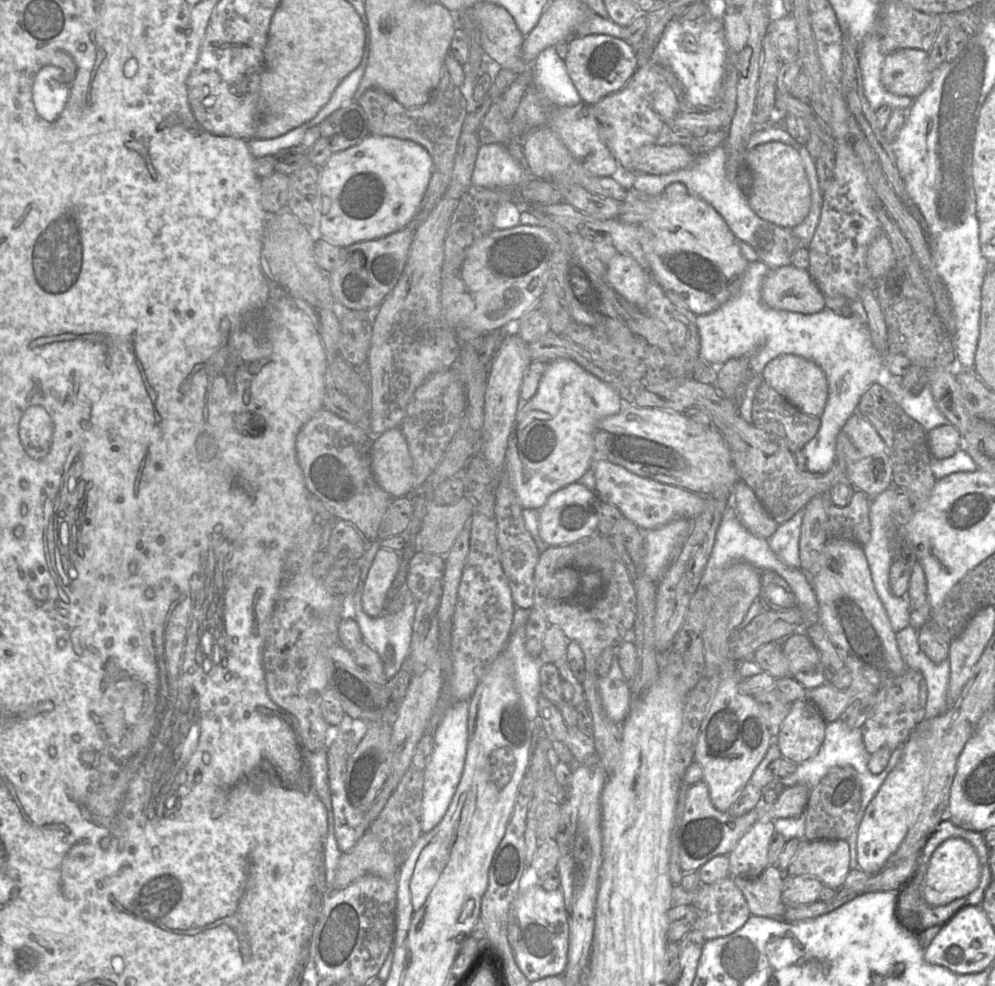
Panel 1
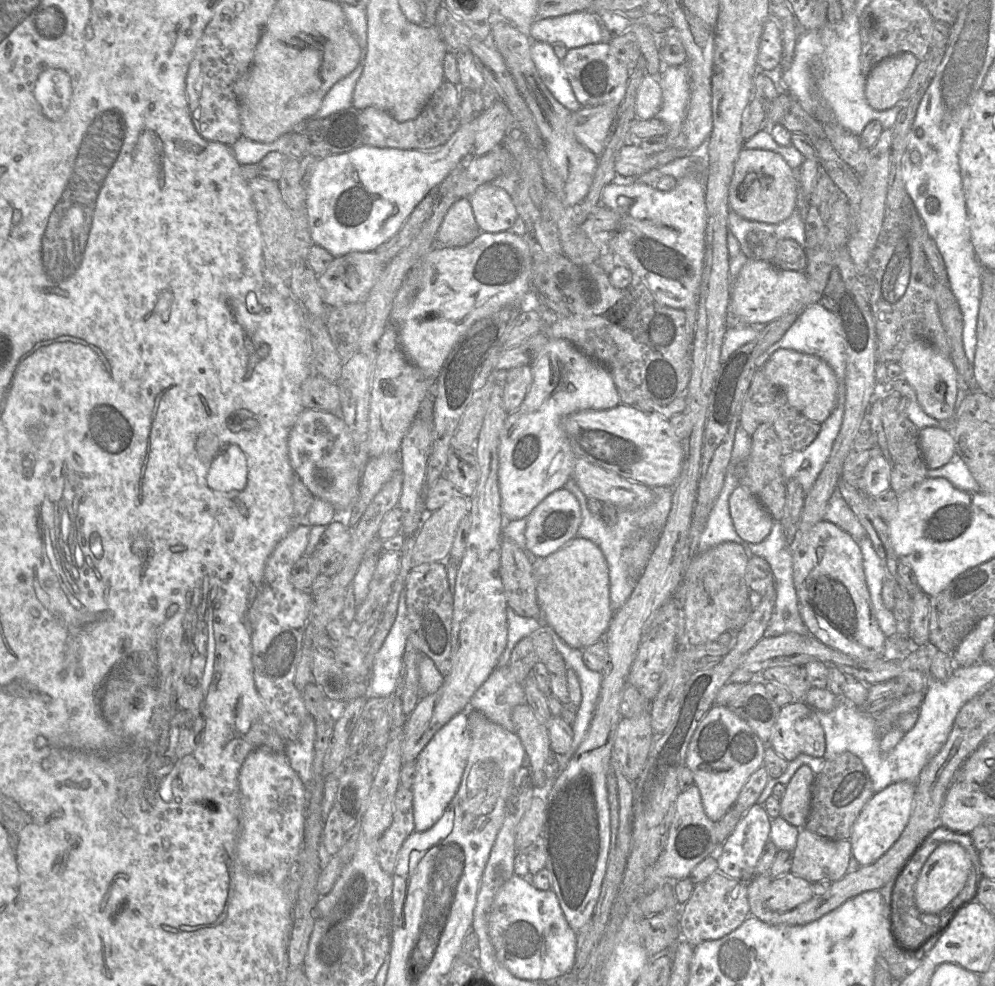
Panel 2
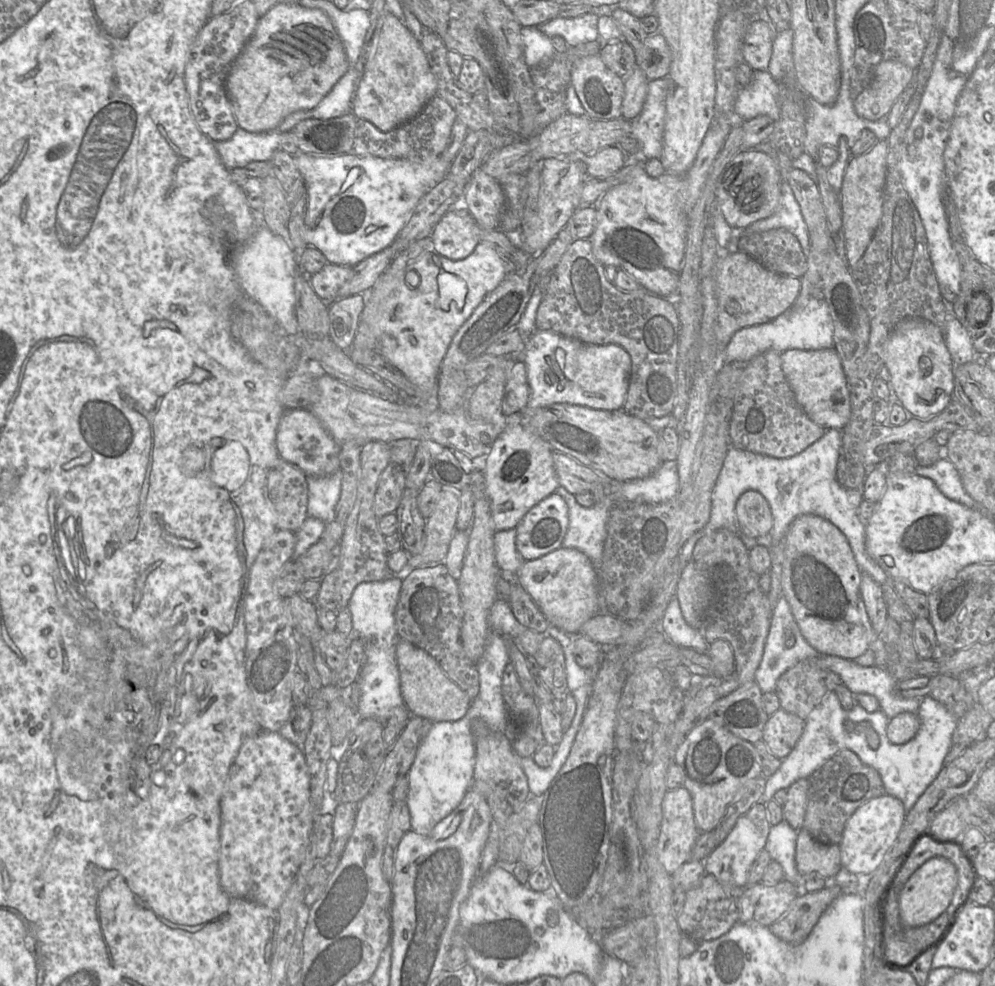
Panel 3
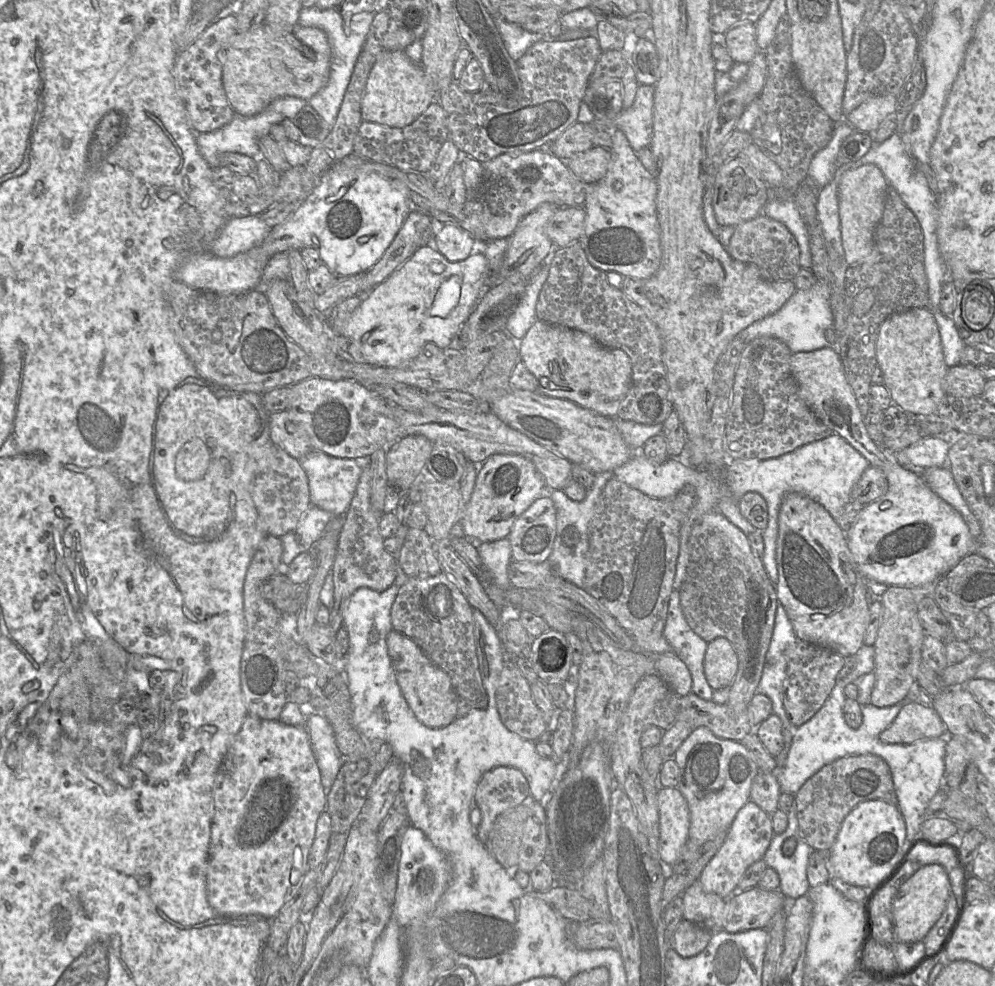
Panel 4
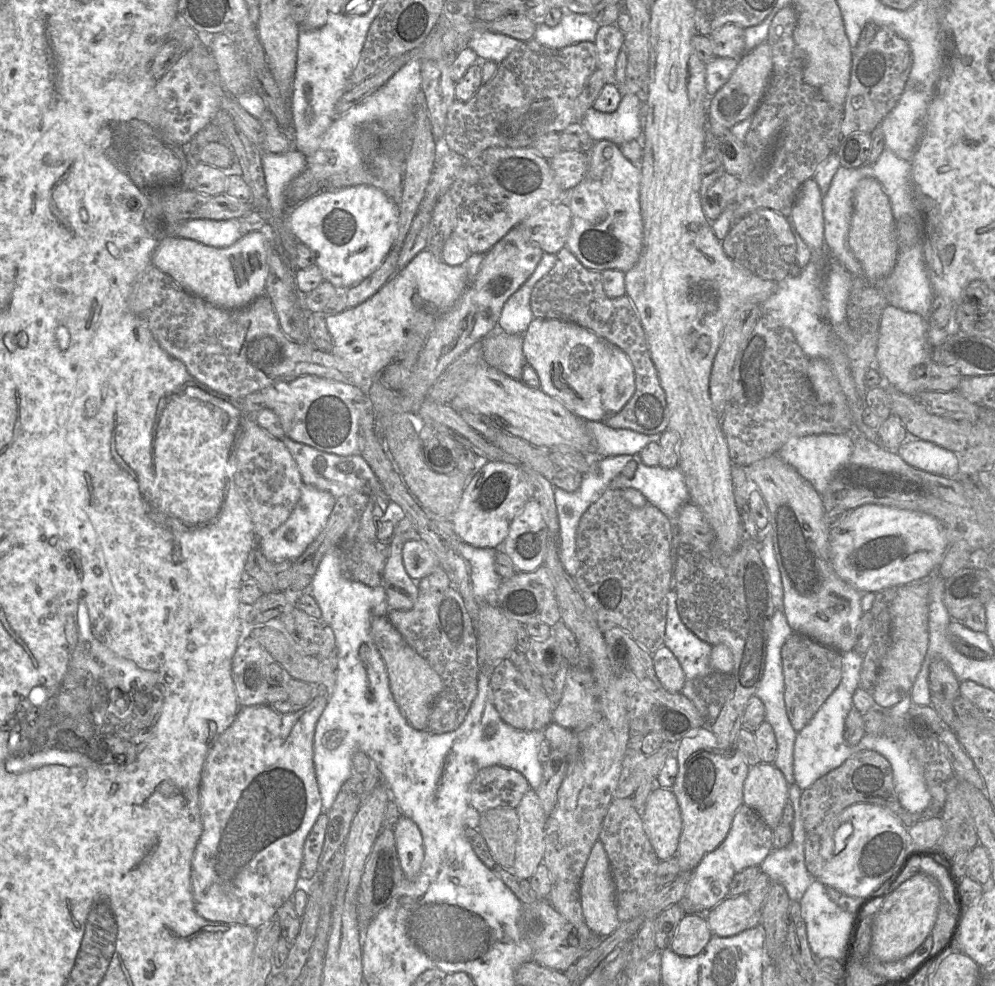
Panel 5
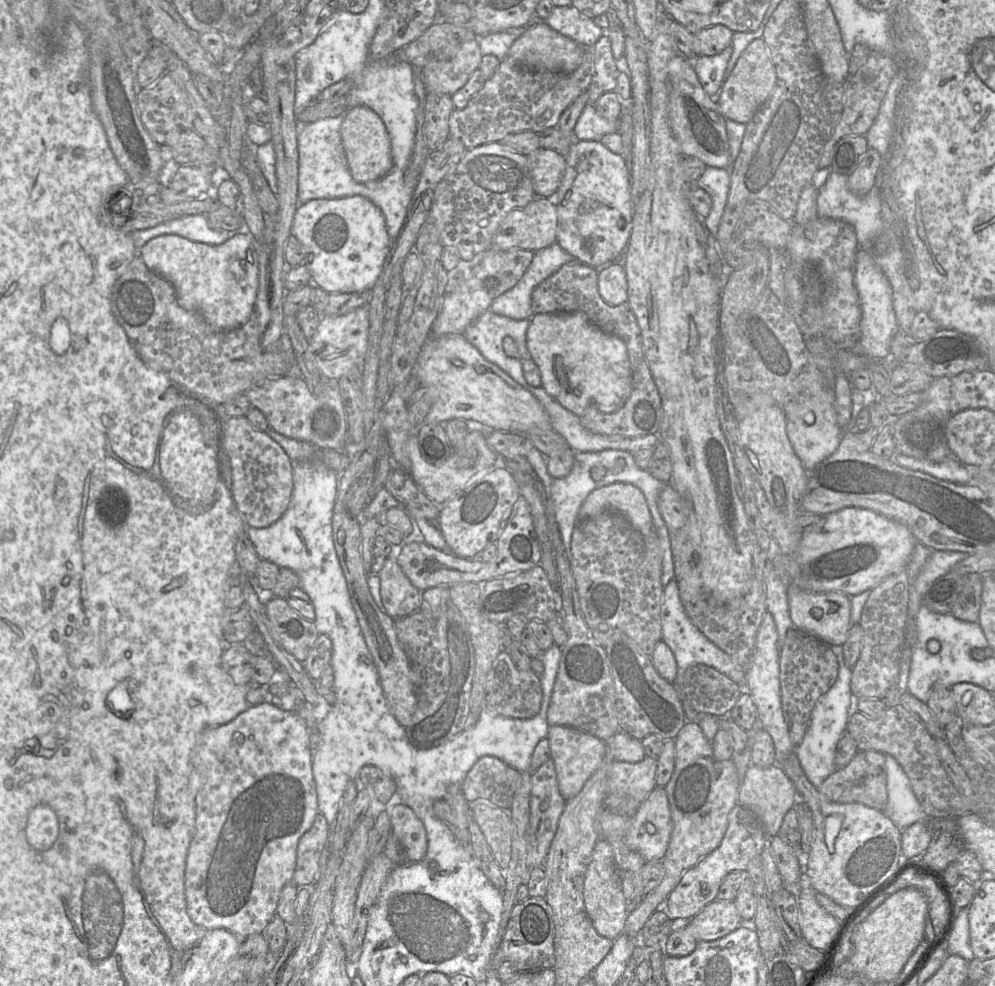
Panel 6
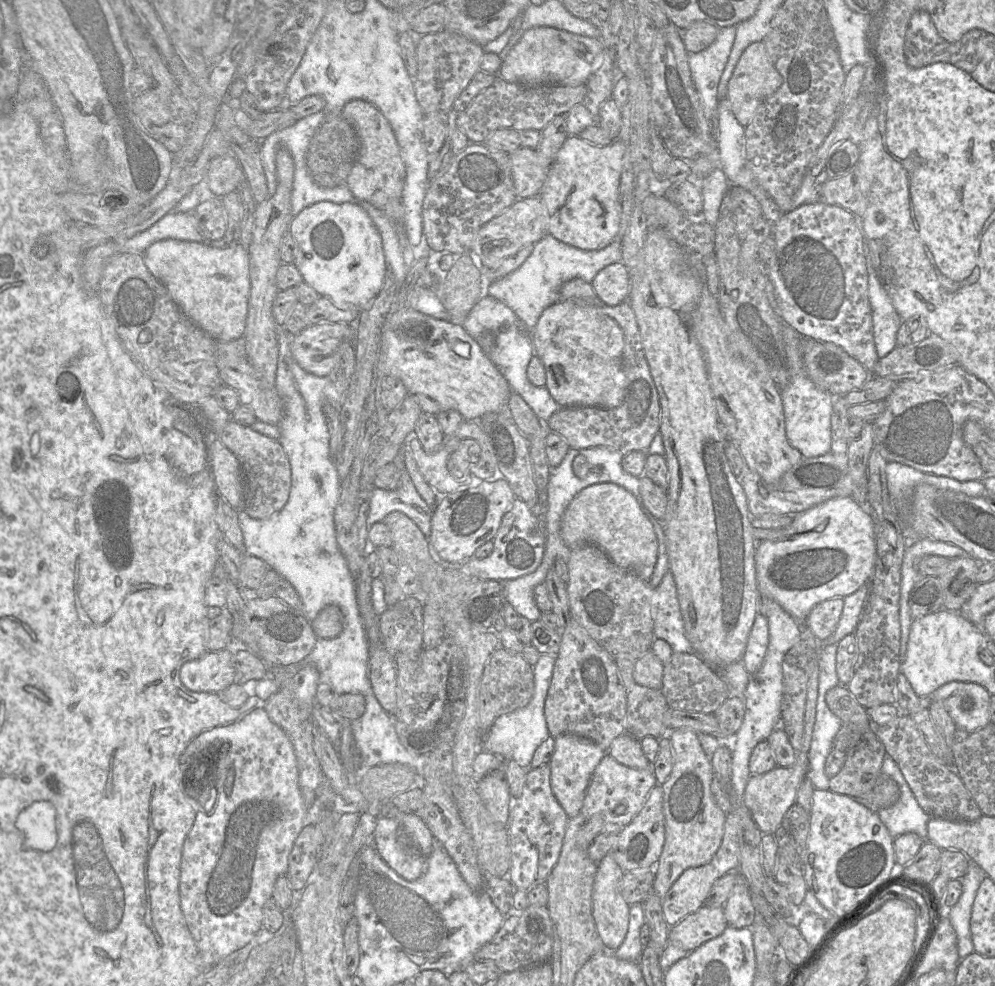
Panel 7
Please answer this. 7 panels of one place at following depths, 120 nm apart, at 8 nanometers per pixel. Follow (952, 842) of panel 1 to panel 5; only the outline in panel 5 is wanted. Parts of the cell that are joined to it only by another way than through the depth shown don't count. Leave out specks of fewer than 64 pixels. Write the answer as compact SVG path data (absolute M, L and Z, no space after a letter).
M926 874L912 876L889 894L873 923L871 954L875 961L895 962L914 952L931 934L938 915L940 891Z

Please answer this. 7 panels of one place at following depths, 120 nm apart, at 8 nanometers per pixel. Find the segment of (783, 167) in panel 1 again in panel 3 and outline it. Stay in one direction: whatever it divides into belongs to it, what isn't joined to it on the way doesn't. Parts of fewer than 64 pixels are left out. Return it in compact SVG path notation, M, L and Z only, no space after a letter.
M742 150L727 164L715 189L716 208L731 228L747 228L773 215L779 205L782 177L772 157L758 150Z

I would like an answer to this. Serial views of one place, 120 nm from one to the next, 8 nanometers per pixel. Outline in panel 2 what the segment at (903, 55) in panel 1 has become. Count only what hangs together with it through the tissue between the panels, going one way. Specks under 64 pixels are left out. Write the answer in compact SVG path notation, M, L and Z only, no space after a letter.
M909 52L881 60L869 73L865 97L874 110L884 111L898 104L918 64Z

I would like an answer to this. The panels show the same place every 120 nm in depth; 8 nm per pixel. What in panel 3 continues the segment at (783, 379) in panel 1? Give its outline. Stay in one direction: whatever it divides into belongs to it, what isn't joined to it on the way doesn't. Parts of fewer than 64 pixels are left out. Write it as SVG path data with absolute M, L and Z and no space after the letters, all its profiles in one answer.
M834 348L821 350L789 349L780 353L783 373L805 414L816 424L841 432L851 416L850 392L841 360Z

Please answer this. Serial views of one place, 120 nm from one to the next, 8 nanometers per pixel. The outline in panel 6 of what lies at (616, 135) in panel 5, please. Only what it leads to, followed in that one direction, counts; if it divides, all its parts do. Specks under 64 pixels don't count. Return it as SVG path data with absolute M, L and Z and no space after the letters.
M588 103L583 109L574 129L576 140L600 141L604 135L617 132L618 121L602 117L593 104Z

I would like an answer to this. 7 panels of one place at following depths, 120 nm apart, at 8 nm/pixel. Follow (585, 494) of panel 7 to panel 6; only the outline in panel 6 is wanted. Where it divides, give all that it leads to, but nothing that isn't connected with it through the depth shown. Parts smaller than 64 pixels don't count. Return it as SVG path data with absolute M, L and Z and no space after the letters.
M613 483L593 490L579 509L579 520L596 517L606 511L614 511L627 519L630 525L642 535L654 534L654 526L645 497L641 490L628 483Z

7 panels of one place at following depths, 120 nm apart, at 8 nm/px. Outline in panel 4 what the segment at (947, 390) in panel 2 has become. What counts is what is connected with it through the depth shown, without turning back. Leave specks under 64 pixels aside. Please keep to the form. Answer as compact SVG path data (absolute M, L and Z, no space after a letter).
M913 308L888 316L879 330L876 358L884 385L898 408L917 418L937 411L946 395L942 382L949 367L944 360L937 322L929 309Z

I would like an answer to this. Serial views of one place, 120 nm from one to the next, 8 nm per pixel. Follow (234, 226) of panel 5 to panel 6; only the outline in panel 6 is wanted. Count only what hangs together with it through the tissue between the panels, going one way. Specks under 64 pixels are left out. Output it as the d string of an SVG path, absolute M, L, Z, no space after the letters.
M198 214L179 217L154 227L134 231L132 239L139 251L150 239L166 234L179 235L193 242L219 245L233 237L237 232L222 233L213 230L208 225L207 217Z

